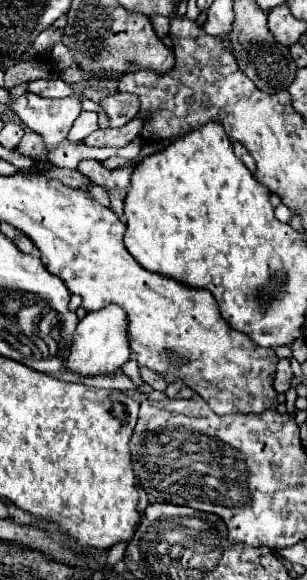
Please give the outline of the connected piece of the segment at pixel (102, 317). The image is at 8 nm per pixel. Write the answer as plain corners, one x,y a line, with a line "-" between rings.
107,306
99,312
89,312
77,324
65,368
79,376
115,376
129,360
129,356
131,350
127,342
127,316
119,306

